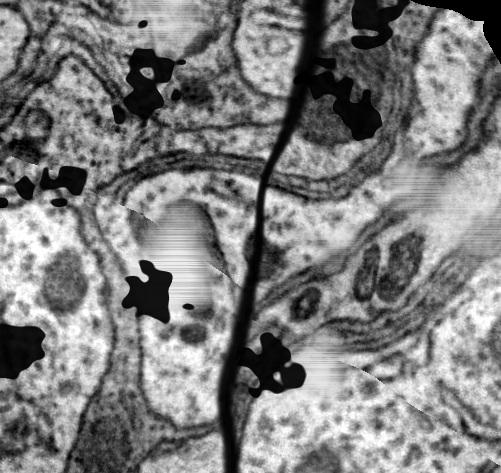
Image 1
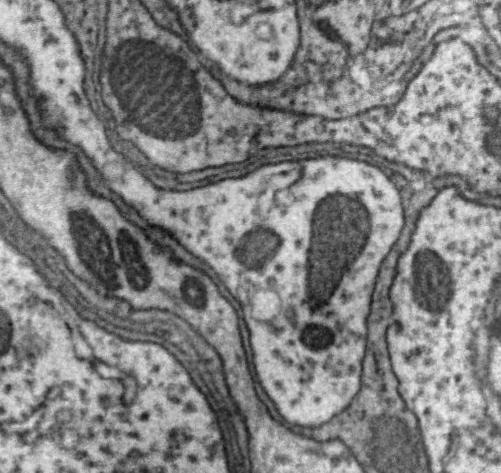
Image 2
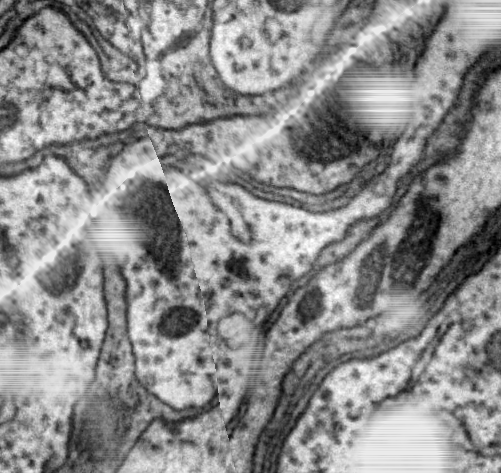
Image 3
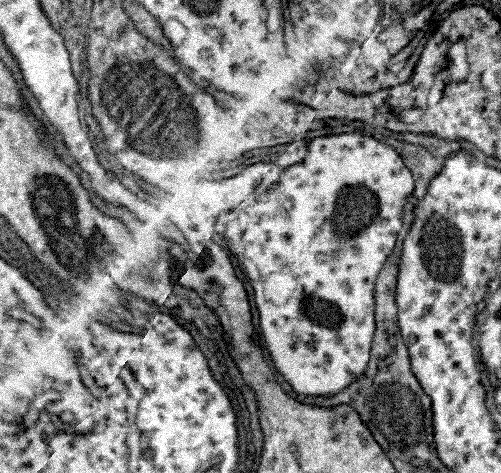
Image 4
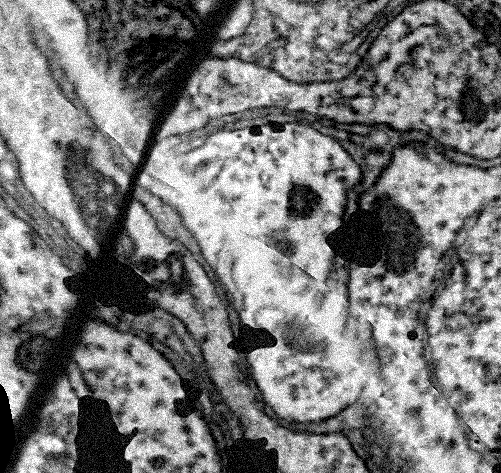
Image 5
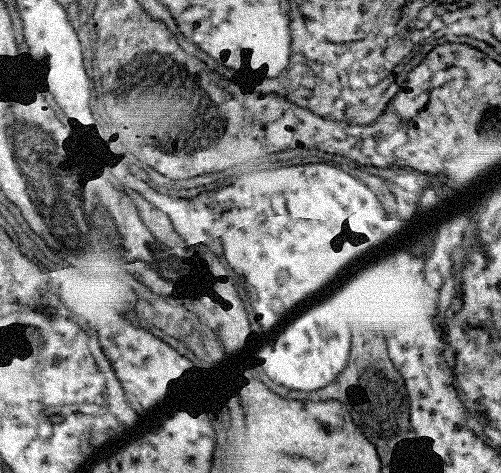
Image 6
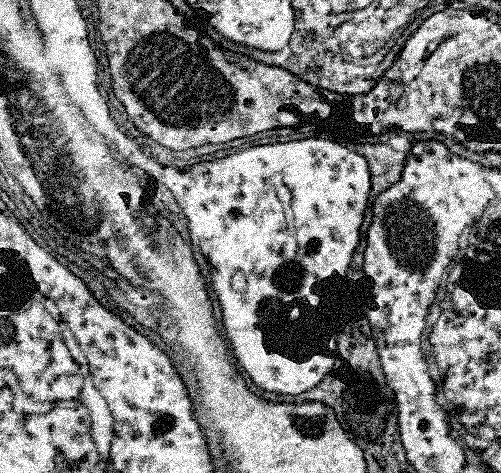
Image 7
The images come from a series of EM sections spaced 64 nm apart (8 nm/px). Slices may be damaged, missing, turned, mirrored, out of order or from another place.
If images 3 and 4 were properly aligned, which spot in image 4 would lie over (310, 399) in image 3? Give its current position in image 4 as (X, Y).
(205, 357)

